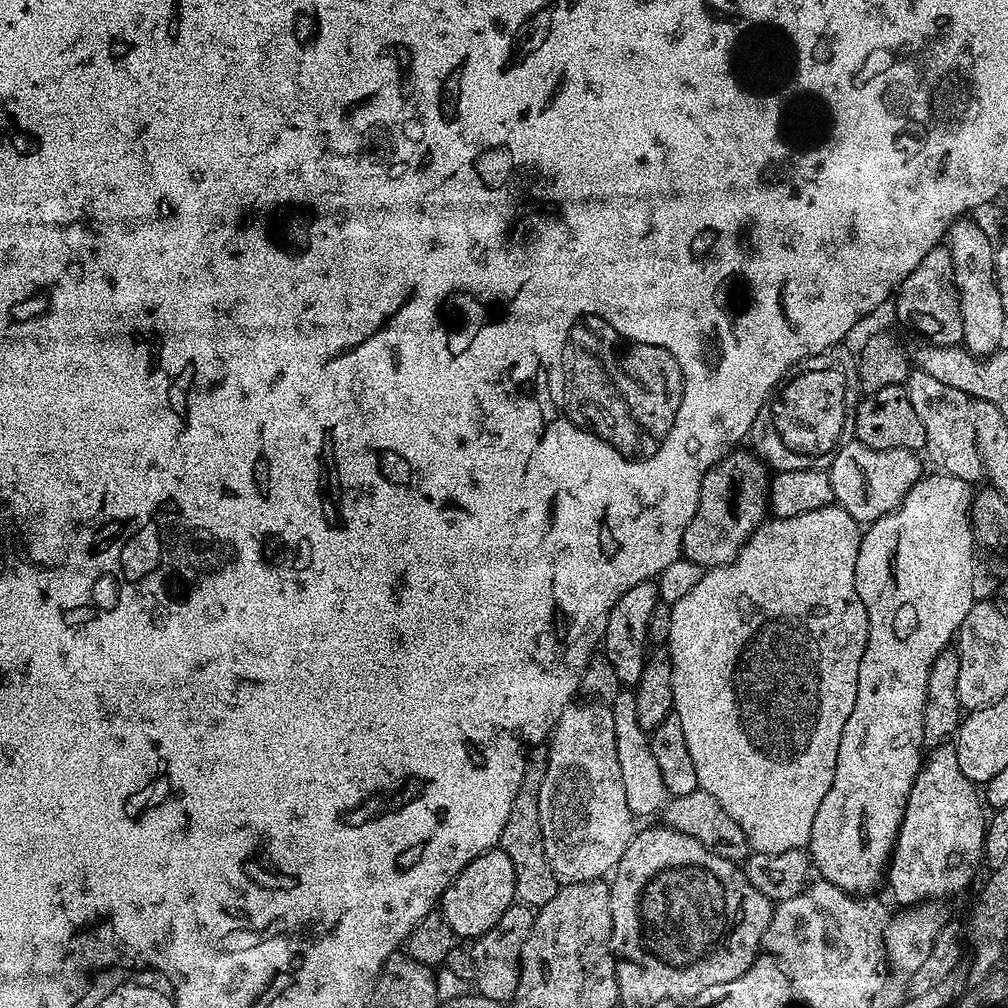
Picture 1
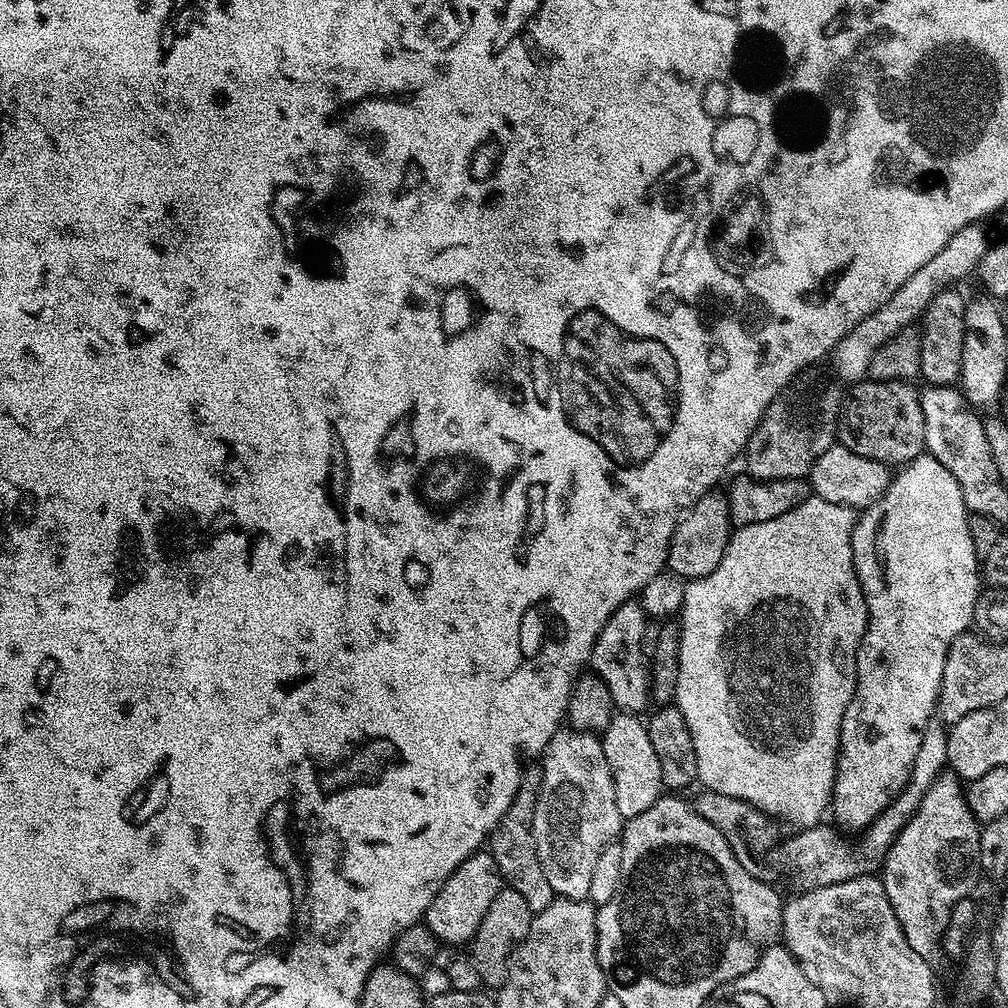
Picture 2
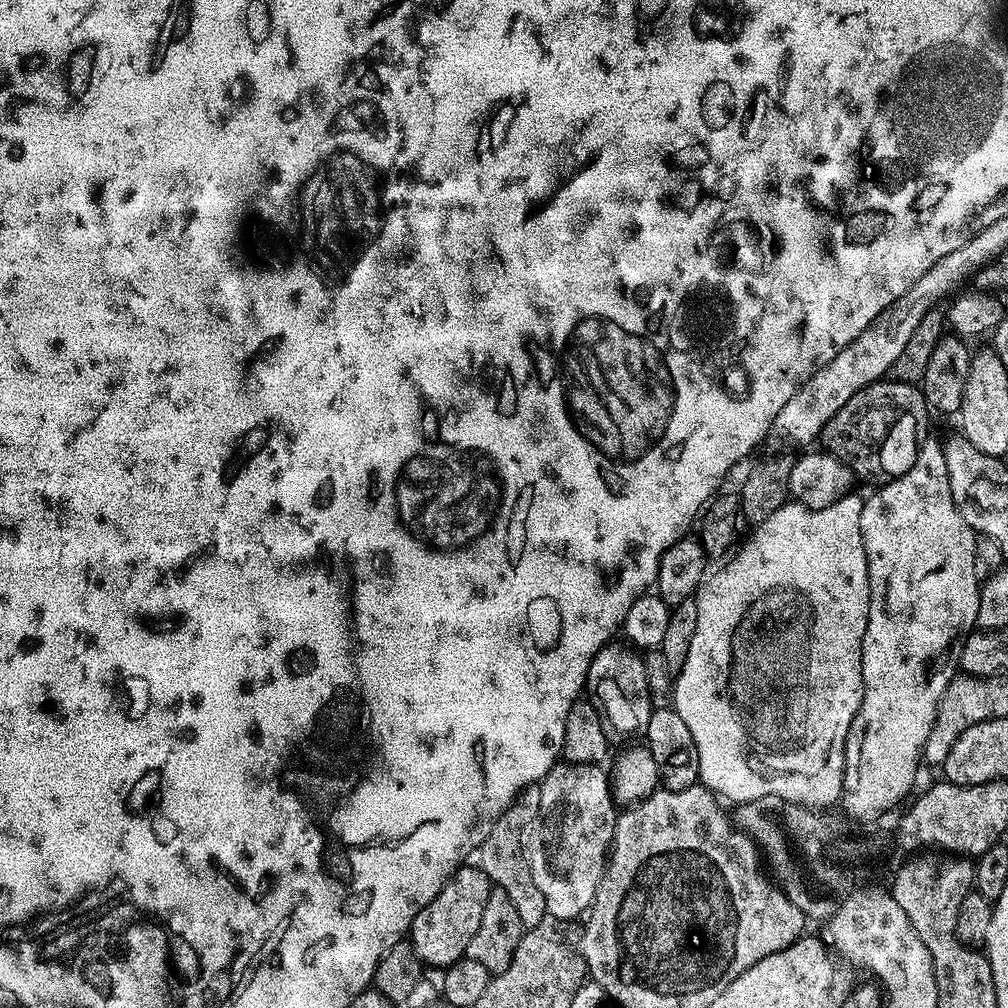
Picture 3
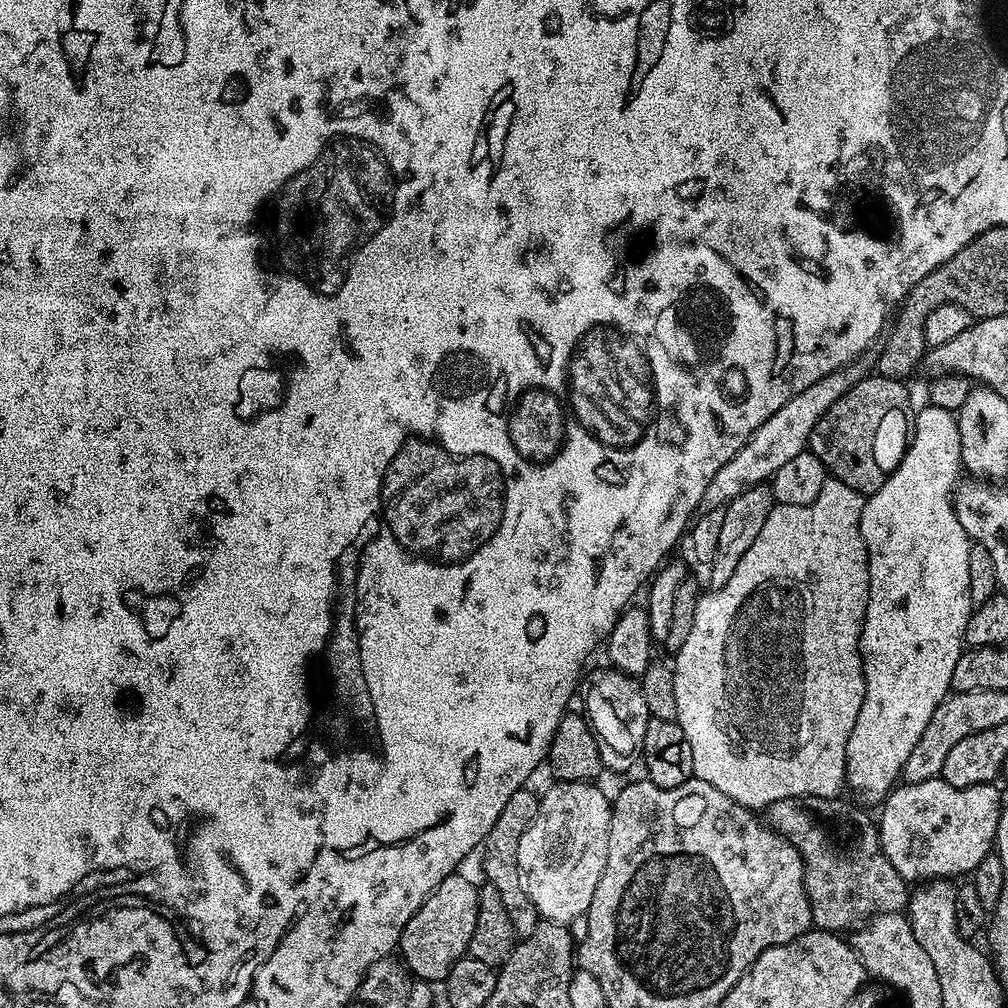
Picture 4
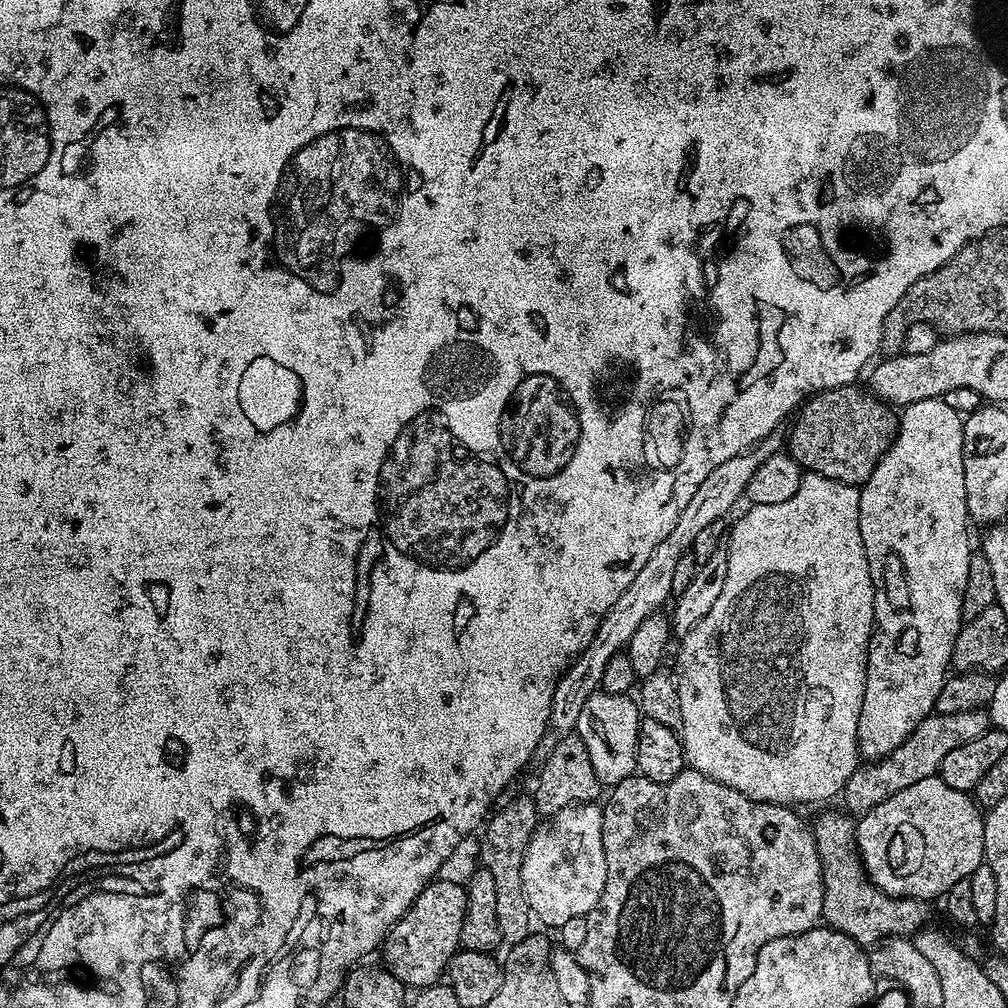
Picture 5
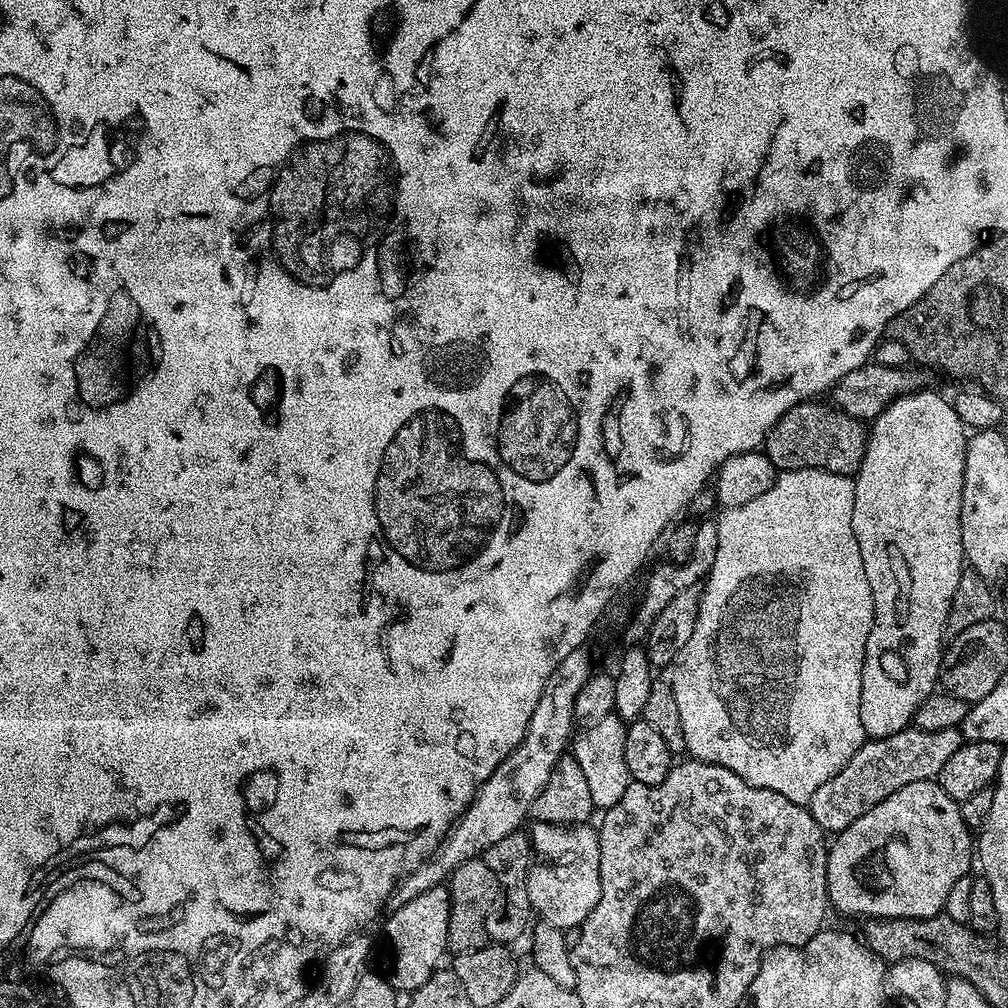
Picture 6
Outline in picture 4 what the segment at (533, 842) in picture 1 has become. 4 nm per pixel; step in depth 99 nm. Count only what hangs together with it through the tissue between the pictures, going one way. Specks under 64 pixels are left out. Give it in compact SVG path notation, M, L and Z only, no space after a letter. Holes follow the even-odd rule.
M525 786L514 790L514 794L510 794L502 814L498 814L498 822L494 822L494 826L490 826L490 834L486 834L482 845L484 872L488 875L485 876L487 883L492 884L498 890L498 894L502 894L502 902L506 902L510 922L514 926L517 937L520 938L534 934L534 930L542 919L534 902L530 902L526 890L522 890L520 867L518 866L518 842L522 842L530 822L534 822L540 805L540 796L532 793L530 789L531 787Z

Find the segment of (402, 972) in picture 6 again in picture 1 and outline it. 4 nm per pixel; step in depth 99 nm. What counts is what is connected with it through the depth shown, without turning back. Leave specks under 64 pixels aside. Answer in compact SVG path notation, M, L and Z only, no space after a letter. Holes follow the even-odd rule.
M493 846L478 854L454 878L442 897L442 913L456 938L475 938L486 934L502 914L516 900L514 862L499 848Z

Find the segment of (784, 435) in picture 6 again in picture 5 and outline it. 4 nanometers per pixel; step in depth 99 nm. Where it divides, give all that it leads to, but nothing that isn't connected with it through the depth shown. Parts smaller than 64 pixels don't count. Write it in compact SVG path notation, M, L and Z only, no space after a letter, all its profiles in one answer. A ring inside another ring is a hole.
M856 386L829 388L828 391L818 392L815 396L803 401L802 407L791 421L792 433L789 434L788 440L786 436L787 451L801 469L817 472L826 478L834 478L843 484L857 486L863 486L870 478L870 474L874 474L876 464L895 437L898 416L889 405L872 395L871 391L859 392L858 389L859 387Z

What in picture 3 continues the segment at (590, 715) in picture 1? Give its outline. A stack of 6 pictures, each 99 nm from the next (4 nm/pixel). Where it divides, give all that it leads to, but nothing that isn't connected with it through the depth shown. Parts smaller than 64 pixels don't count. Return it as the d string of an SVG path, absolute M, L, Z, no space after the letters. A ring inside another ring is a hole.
M558 762L539 781L542 794L540 818L534 825L526 855L534 882L538 890L542 890L542 898L546 898L548 916L557 920L572 922L575 921L575 916L583 917L591 909L610 856L612 839L616 833L618 808L613 801L609 773L605 769L603 772L601 768L603 767L599 763Z

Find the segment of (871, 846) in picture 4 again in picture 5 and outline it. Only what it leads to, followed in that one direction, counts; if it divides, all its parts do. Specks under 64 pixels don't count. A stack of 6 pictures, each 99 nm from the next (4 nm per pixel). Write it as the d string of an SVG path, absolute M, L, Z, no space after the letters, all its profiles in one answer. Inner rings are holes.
M847 811L824 812L810 827L824 867L823 923L837 928L842 934L853 936L862 946L876 946L893 938L912 938L929 923L929 905L922 900L887 896L875 888L856 851L856 820Z

